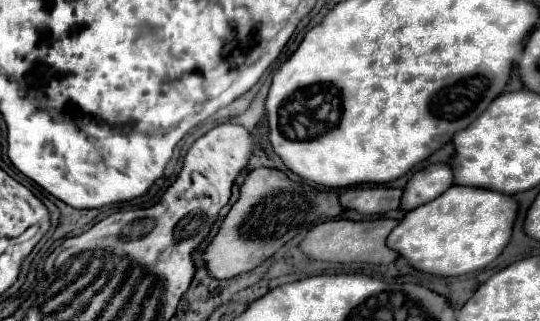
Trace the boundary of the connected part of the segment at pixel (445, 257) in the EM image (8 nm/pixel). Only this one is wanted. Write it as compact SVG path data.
M453 186L445 190L441 196L423 204L403 216L399 226L389 234L389 248L397 250L403 258L407 258L417 270L427 274L441 276L459 276L467 272L475 272L491 264L509 244L513 236L513 226L517 220L519 204L513 196L505 196L501 192L489 192L487 188L469 188L469 186Z

